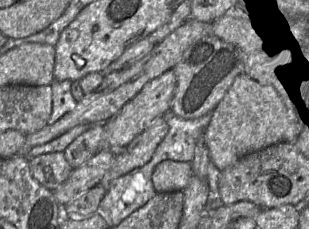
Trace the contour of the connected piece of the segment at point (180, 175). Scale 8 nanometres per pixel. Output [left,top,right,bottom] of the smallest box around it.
[152,160,192,192]

